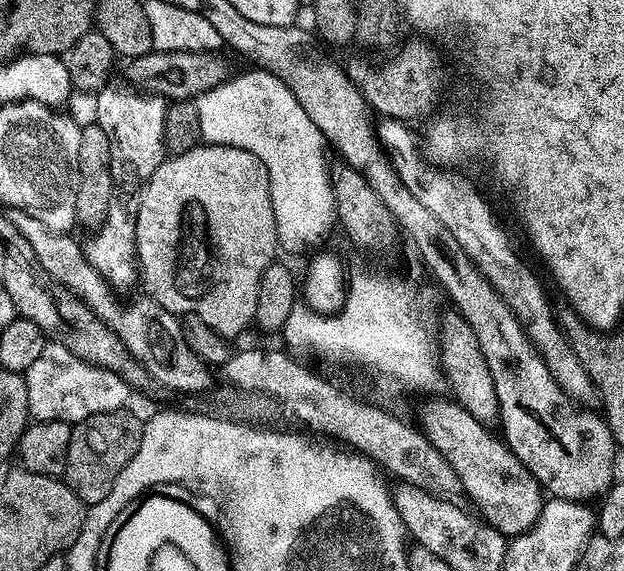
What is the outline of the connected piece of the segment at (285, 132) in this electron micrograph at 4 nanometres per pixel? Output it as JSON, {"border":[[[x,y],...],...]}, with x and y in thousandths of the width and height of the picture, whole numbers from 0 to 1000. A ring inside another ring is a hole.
{"border":[[[413,117],[404,121],[402,128],[389,128],[383,135],[369,133],[351,152],[314,172],[322,243],[337,254],[383,257],[409,271],[409,278],[415,278],[415,285],[428,292],[446,431],[455,441],[458,436],[463,443],[482,443],[487,436],[511,427],[527,399],[537,394],[538,363],[534,354],[529,294],[521,285],[524,249],[505,222],[505,215],[498,215],[492,194],[486,194],[479,173],[473,173],[473,166],[441,130]]]}

